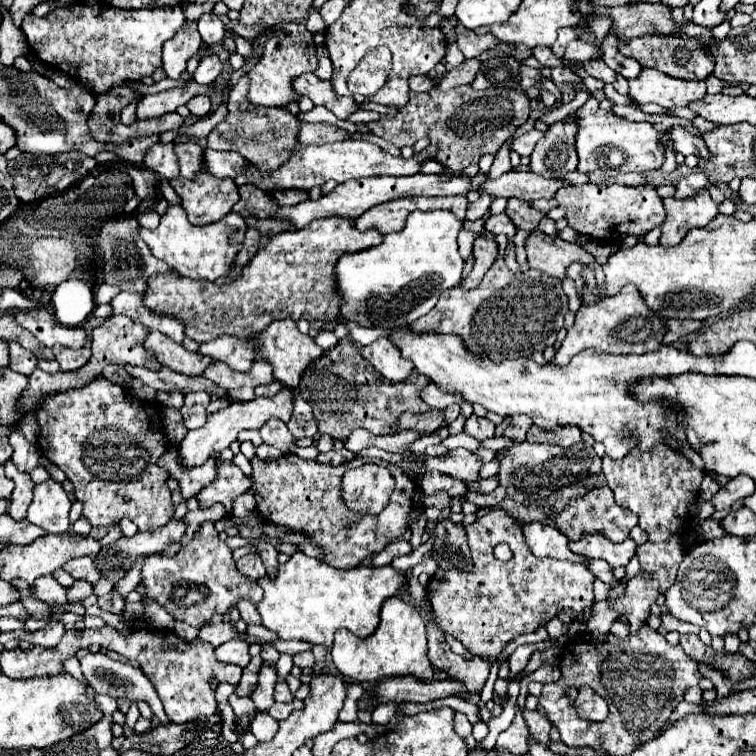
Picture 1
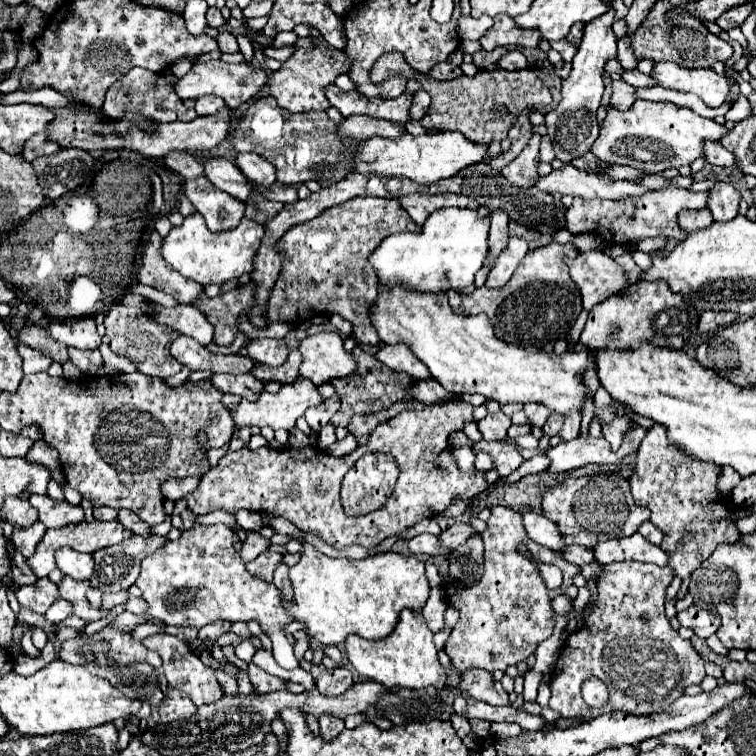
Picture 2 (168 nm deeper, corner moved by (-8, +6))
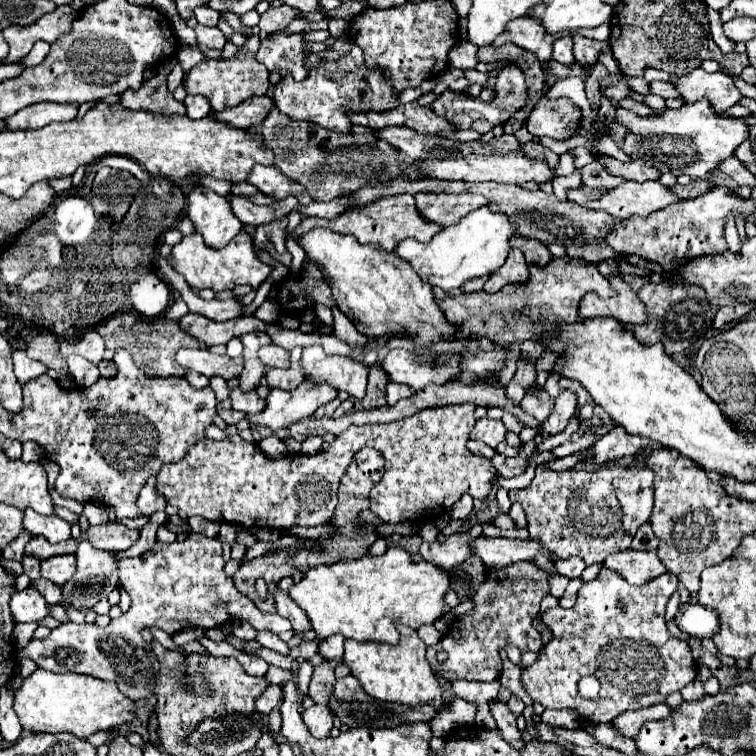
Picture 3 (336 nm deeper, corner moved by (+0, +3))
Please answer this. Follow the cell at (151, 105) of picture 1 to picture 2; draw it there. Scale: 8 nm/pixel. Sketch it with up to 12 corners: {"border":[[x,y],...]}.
{"border":[[196,63],[174,89],[180,99],[216,95],[236,109],[270,71],[256,63]]}

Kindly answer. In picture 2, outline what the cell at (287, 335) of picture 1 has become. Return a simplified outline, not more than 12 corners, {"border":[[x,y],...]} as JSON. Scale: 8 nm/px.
{"border":[[334,331],[306,337],[300,375],[316,387],[356,375]]}

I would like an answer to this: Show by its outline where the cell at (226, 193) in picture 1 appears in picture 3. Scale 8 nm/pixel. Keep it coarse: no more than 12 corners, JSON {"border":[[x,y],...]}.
{"border":[[194,186],[186,216],[210,248],[224,248],[244,224],[224,196]]}

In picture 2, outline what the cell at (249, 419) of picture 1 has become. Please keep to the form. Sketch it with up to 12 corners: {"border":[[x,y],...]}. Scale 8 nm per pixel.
{"border":[[300,377],[232,409],[236,429],[292,429],[324,397]]}

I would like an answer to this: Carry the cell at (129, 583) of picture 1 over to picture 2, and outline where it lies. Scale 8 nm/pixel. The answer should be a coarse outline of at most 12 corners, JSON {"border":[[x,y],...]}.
{"border":[[128,591],[102,595],[102,611],[126,603]]}

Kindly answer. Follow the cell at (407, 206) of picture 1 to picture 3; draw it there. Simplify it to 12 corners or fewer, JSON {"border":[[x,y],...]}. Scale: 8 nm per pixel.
{"border":[[418,194],[418,214],[450,226],[486,206],[474,194]]}

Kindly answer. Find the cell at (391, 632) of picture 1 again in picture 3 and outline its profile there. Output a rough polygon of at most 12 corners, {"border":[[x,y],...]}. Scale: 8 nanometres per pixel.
{"border":[[344,644],[344,664],[378,700],[442,706],[426,644]]}

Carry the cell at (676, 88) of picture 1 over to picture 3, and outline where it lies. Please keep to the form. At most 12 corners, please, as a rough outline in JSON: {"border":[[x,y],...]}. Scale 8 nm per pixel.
{"border":[[696,68],[670,74],[686,102],[710,100],[728,110],[742,98],[732,76]]}

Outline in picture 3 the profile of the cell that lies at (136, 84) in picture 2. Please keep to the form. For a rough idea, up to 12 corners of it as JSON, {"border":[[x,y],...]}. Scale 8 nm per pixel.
{"border":[[164,72],[144,80],[138,92],[122,92],[120,104],[152,114],[186,114],[166,90]]}

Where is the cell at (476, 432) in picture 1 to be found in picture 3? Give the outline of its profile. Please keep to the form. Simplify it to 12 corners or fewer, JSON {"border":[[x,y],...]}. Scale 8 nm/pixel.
{"border":[[482,418],[470,438],[496,448],[506,436],[502,420]]}

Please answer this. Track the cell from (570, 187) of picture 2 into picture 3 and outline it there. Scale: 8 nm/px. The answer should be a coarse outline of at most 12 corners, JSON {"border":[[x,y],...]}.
{"border":[[626,180],[598,200],[568,188],[570,202],[614,218],[650,212],[680,200],[658,180]]}

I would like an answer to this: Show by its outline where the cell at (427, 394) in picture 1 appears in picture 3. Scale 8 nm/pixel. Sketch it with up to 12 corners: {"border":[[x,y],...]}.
{"border":[[390,382],[386,386],[388,404],[414,396],[406,384]]}

